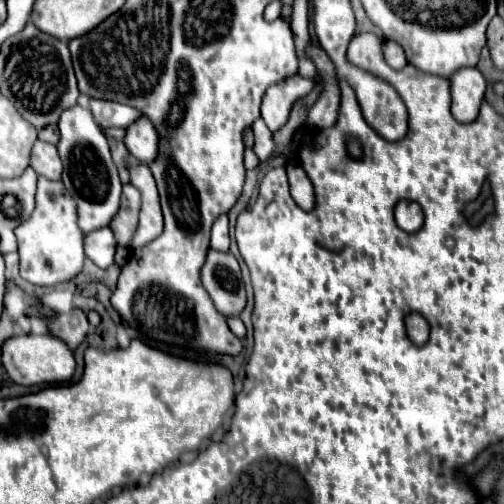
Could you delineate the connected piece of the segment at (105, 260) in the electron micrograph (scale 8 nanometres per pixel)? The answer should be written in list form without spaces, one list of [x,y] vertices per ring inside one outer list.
[[[108,226],[94,230],[94,232],[86,234],[86,238],[84,238],[86,256],[100,268],[110,268],[114,264],[116,248],[118,248],[118,242]]]

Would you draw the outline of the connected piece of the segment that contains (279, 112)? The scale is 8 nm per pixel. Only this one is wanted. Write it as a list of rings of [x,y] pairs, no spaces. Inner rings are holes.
[[[296,74],[292,78],[286,78],[286,80],[270,86],[268,92],[262,98],[262,108],[260,108],[266,126],[272,132],[280,130],[286,124],[292,106],[300,98],[304,98],[312,88],[314,88],[314,82],[302,78],[300,74]]]

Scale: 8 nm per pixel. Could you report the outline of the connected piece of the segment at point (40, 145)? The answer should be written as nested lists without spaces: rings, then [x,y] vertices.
[[[42,140],[34,144],[30,166],[36,170],[36,174],[46,176],[50,180],[58,180],[62,174],[62,162],[60,162],[60,154],[56,146],[42,142]]]

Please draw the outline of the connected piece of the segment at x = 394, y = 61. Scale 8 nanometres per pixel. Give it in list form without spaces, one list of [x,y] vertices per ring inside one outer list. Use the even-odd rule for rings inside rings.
[[[386,40],[386,42],[384,42],[384,58],[386,58],[386,62],[388,62],[392,68],[396,68],[396,70],[398,70],[398,68],[404,68],[404,66],[408,64],[402,46],[396,44],[396,42],[392,42],[392,40]]]

